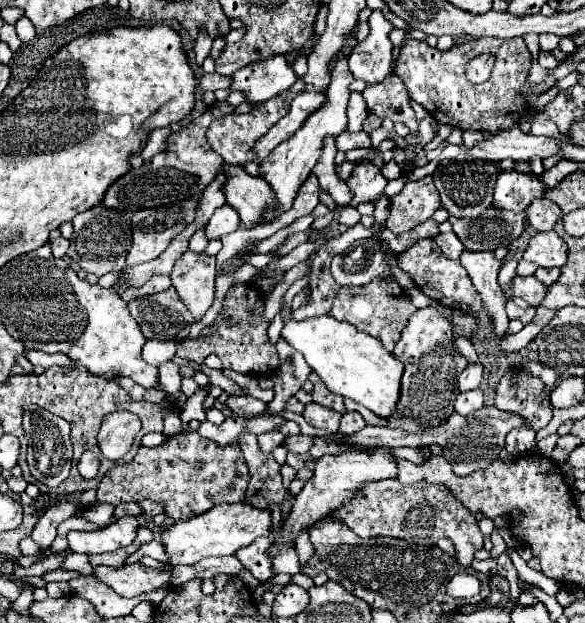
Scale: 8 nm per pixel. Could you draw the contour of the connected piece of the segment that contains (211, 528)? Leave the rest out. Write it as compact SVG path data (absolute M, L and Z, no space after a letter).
M240 502L240 504L214 506L206 514L164 528L160 534L170 566L178 566L178 564L196 564L206 556L236 554L240 548L252 544L258 536L268 536L270 528L272 528L270 508L254 508L248 506L246 502Z

